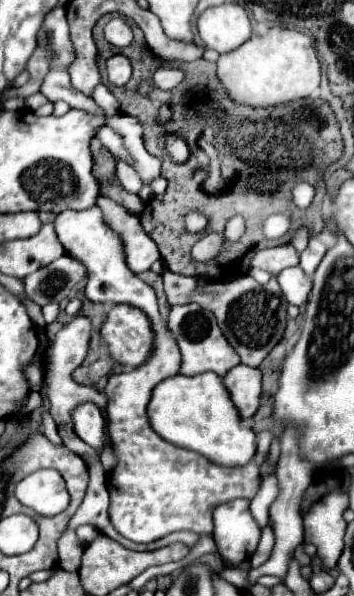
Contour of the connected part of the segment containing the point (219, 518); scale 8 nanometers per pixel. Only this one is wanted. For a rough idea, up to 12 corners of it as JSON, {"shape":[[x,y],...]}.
{"shape":[[246,499],[212,511],[218,553],[250,559],[261,529]]}

